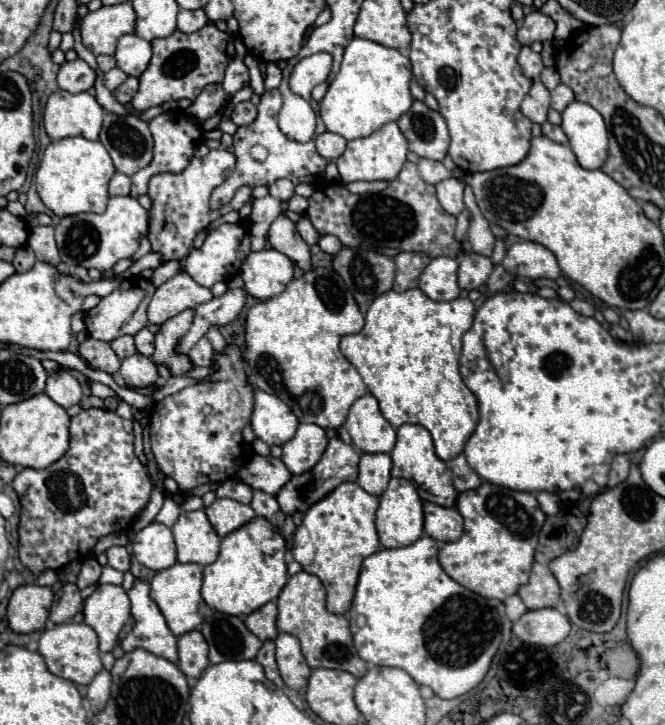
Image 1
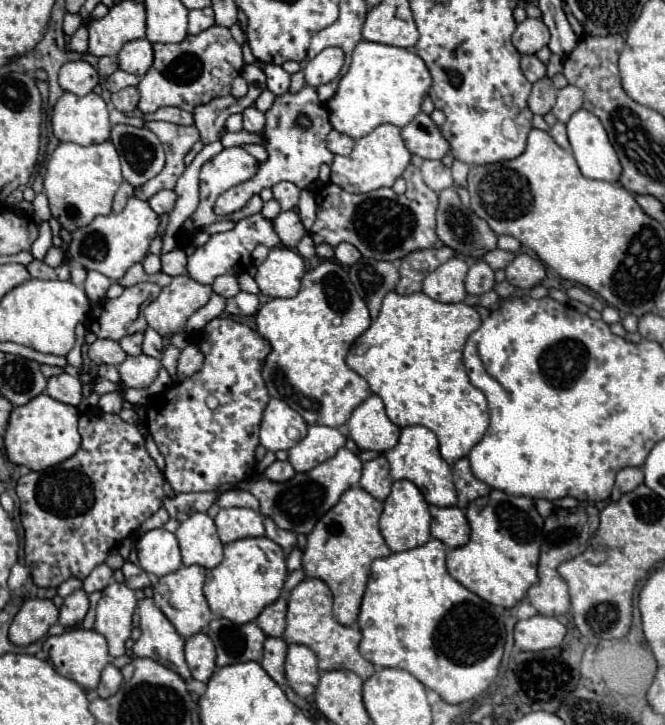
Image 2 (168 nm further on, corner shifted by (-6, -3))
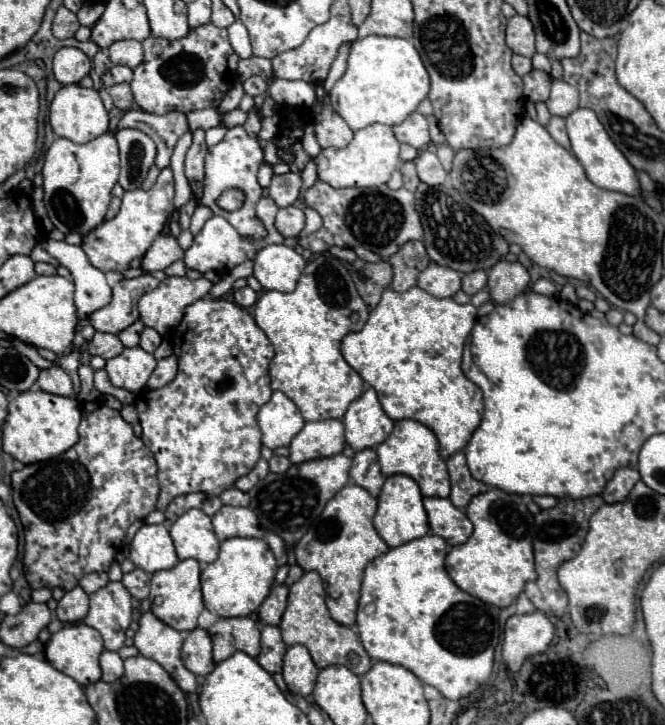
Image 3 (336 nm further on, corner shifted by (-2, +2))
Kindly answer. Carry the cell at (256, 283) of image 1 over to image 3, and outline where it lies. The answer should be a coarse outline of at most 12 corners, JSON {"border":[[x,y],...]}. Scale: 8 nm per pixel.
{"border":[[286,244],[256,254],[264,290],[292,292],[304,258]]}

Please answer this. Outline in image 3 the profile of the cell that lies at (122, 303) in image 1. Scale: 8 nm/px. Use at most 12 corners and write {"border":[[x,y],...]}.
{"border":[[150,274],[120,280],[112,302],[90,316],[94,330],[118,334],[134,322],[134,296],[148,284]]}

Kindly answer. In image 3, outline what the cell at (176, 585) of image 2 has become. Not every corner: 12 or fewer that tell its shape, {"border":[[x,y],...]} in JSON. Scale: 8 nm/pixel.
{"border":[[198,560],[154,572],[152,614],[194,630],[204,610]]}

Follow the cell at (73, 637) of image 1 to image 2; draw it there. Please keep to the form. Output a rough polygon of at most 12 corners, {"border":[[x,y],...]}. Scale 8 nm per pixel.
{"border":[[72,629],[44,641],[54,669],[96,689],[110,663],[106,639]]}

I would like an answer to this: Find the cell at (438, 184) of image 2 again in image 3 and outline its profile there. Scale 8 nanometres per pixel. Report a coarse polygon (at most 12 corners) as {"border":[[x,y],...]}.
{"border":[[422,150],[414,160],[418,178],[438,186],[446,170],[436,154]]}

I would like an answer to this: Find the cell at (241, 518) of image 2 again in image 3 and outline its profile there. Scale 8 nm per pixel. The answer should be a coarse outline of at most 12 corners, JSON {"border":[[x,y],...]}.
{"border":[[222,506],[212,516],[218,540],[264,536],[256,514]]}

